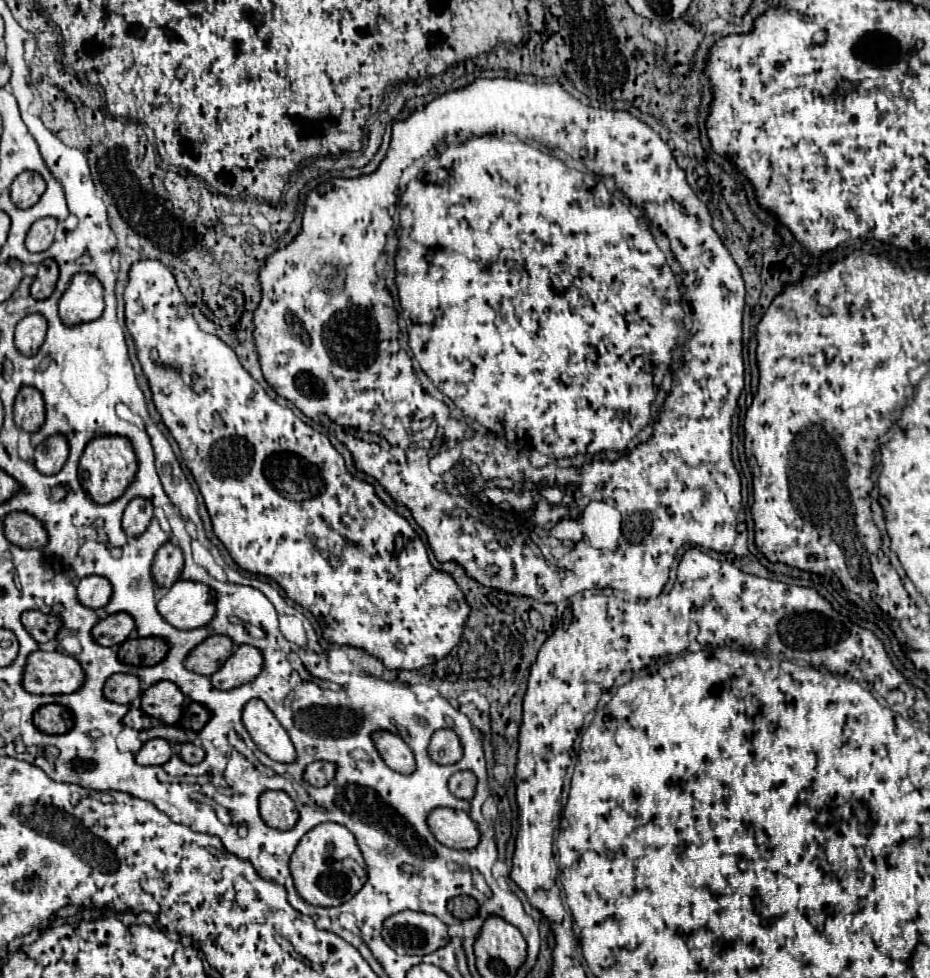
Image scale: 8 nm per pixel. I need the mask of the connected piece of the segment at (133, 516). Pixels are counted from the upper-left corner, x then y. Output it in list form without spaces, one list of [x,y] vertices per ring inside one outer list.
[[[133,498],[123,512],[123,530],[129,536],[139,536],[145,532],[153,518],[153,504],[147,498]]]

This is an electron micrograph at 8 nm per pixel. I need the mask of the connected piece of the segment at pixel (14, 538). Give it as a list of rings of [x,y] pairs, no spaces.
[[[11,512],[5,518],[5,536],[21,548],[43,548],[49,542],[43,522],[27,512]]]

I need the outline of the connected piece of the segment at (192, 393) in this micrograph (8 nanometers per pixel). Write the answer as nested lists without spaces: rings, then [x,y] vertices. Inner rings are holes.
[[[149,258],[135,262],[131,266],[131,270],[129,270],[129,280],[127,280],[123,296],[125,296],[125,322],[127,322],[127,328],[129,328],[131,336],[133,336],[133,340],[135,340],[137,358],[141,362],[143,374],[149,380],[149,386],[151,386],[151,392],[153,392],[153,402],[155,402],[155,406],[157,406],[165,426],[169,428],[169,432],[177,440],[187,468],[191,470],[193,478],[197,480],[197,486],[199,486],[199,490],[203,494],[205,506],[207,506],[211,522],[213,522],[215,536],[223,542],[223,546],[229,550],[233,560],[247,572],[263,574],[263,576],[273,578],[287,592],[287,596],[293,602],[301,604],[303,608],[313,612],[313,616],[317,620],[321,620],[323,636],[329,642],[333,642],[333,644],[349,644],[349,646],[363,648],[369,654],[373,654],[375,658],[379,658],[391,670],[419,670],[419,668],[423,668],[427,664],[433,664],[435,660],[445,658],[461,640],[463,624],[465,624],[465,620],[469,616],[469,606],[467,606],[467,602],[463,598],[463,592],[457,588],[455,580],[449,574],[439,572],[439,570],[435,570],[431,566],[431,562],[427,558],[427,548],[421,542],[421,538],[417,536],[417,532],[409,526],[409,522],[403,516],[399,516],[397,512],[393,512],[391,508],[387,508],[375,496],[373,486],[353,478],[347,472],[341,454],[333,448],[333,444],[329,442],[329,438],[325,434],[313,430],[303,420],[299,420],[289,408],[283,408],[275,400],[271,400],[267,396],[267,392],[261,388],[261,384],[255,382],[249,376],[249,372],[245,372],[245,368],[239,364],[237,354],[233,352],[231,346],[227,346],[215,334],[207,334],[207,332],[203,332],[197,326],[197,322],[195,322],[193,314],[191,314],[191,308],[185,302],[185,296],[177,288],[175,278],[173,278],[171,270],[165,264],[161,264],[159,260],[149,260]],[[335,532],[339,532],[347,540],[347,544],[353,546],[353,554],[351,552],[333,554],[333,548],[331,548],[333,536],[331,534],[335,534]],[[325,552],[330,552],[337,560],[325,558]]]

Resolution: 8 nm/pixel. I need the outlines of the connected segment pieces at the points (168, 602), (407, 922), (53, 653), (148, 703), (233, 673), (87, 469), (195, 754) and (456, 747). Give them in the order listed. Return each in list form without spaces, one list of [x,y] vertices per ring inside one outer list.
[[[177,580],[157,602],[159,614],[179,630],[207,626],[215,616],[215,596],[203,582]]]
[[[405,910],[385,920],[383,938],[397,954],[425,956],[449,942],[449,930],[437,916]]]
[[[37,650],[29,656],[23,688],[31,694],[73,694],[85,684],[81,664],[57,650]]]
[[[157,682],[141,694],[141,710],[151,718],[177,724],[185,708],[185,694],[173,682]]]
[[[241,644],[235,648],[235,652],[229,656],[229,660],[219,668],[213,676],[211,682],[219,690],[231,690],[241,684],[253,682],[261,670],[263,670],[263,654],[255,646]]]
[[[125,436],[93,438],[85,446],[85,452],[79,462],[79,482],[97,504],[107,504],[107,502],[119,498],[125,492],[125,488],[133,482],[135,472],[137,472],[137,456],[135,456],[131,442]]]
[[[183,744],[181,746],[181,752],[179,752],[181,760],[187,762],[187,764],[199,764],[203,758],[205,758],[205,750],[201,746],[195,746],[195,744]]]
[[[449,728],[437,730],[429,742],[429,756],[437,764],[457,764],[463,758],[463,746],[459,736]]]

